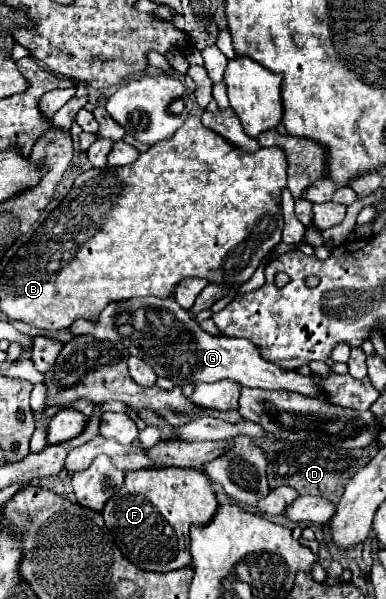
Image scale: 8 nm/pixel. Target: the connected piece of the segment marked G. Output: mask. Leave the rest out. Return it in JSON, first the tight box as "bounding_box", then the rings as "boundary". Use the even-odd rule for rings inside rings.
{"bounding_box":[71,297,321,397],"boundary":[[[135,297],[119,303],[107,303],[107,307],[99,313],[97,319],[77,319],[71,325],[73,335],[91,335],[95,339],[107,339],[113,343],[123,343],[131,355],[147,361],[159,377],[167,377],[175,381],[175,385],[199,383],[199,381],[219,381],[233,379],[245,387],[261,387],[261,389],[287,389],[309,397],[321,397],[319,389],[311,381],[297,371],[281,369],[259,355],[259,349],[249,339],[211,335],[199,327],[199,323],[191,317],[191,313],[175,299],[159,299],[151,297]]]}

